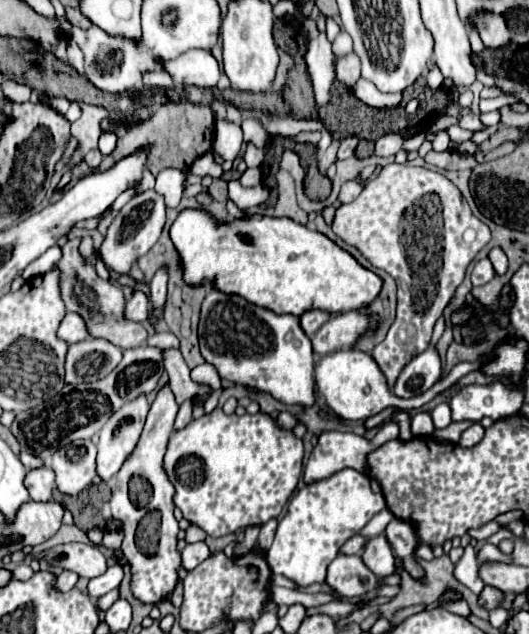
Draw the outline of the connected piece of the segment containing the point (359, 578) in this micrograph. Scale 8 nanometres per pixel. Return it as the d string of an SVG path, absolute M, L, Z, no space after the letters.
M337 555L327 571L327 583L345 599L361 595L377 585L377 577L359 555Z

